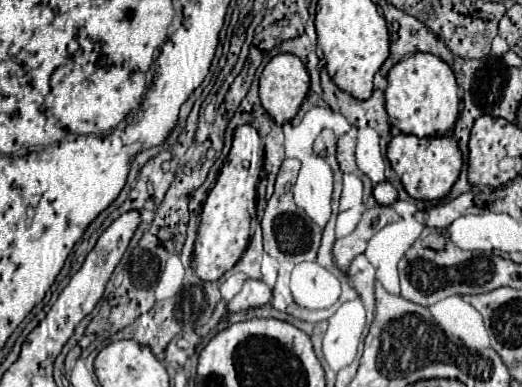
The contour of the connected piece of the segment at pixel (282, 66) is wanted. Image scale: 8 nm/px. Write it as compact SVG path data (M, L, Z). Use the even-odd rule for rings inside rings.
M289 53L277 55L265 65L265 69L261 73L261 79L259 79L261 105L273 117L273 121L277 125L283 125L283 123L291 121L297 115L297 111L301 109L301 103L305 101L305 97L309 93L309 85L311 85L311 81L309 81L307 67L301 63L299 57L289 55Z

